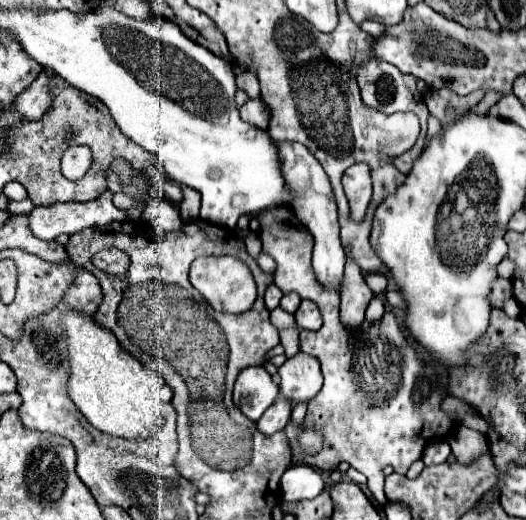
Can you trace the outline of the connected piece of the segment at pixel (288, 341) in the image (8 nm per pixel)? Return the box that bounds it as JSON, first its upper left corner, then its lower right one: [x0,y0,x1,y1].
[280,328,299,358]

